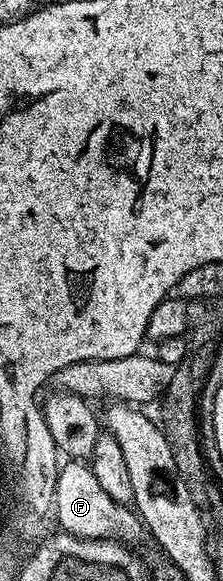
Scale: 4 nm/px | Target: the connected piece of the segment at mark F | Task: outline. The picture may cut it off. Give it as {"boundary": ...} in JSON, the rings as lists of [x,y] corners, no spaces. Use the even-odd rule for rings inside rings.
{"boundary":[[[68,459],[59,466],[56,475],[56,521],[61,530],[72,533],[76,537],[102,537],[121,543],[133,543],[143,532],[143,524],[136,511],[110,499],[106,491],[102,491],[98,479],[94,479],[91,464],[80,459]]]}

